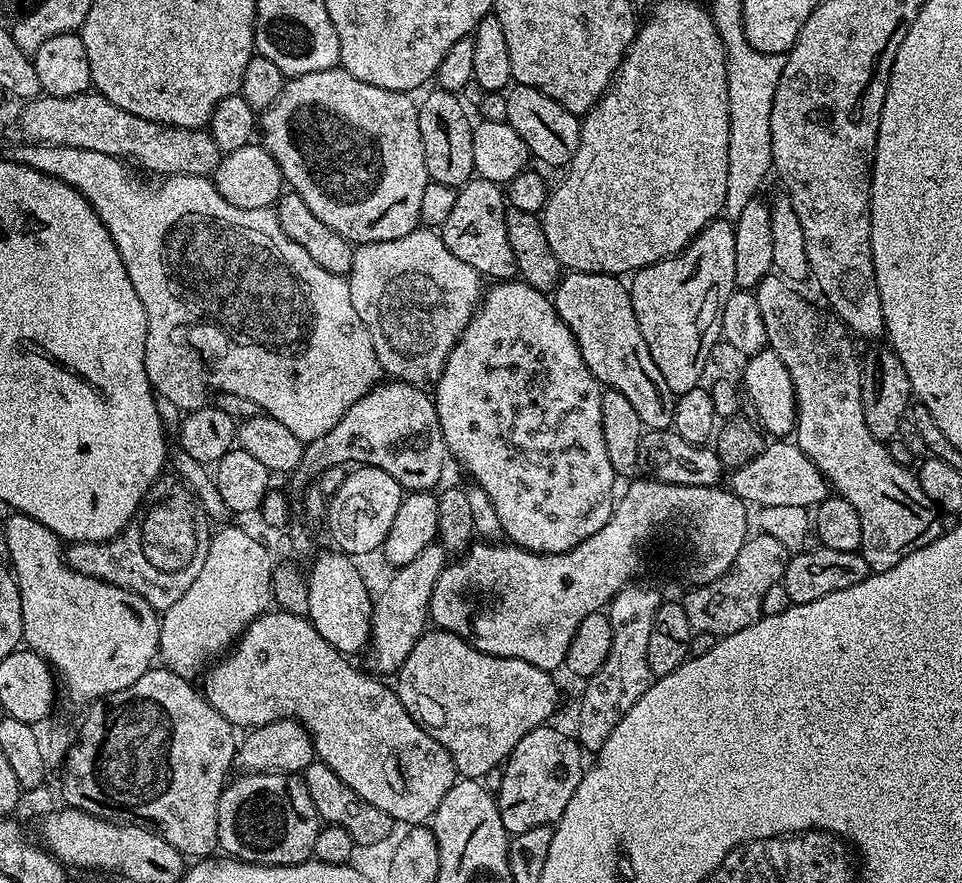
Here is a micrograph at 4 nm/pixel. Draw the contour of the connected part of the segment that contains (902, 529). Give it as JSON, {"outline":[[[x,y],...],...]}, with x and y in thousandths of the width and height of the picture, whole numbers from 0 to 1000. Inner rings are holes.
{"outline":[[[799,310],[792,315],[784,330],[788,352],[792,354],[792,365],[796,365],[797,393],[807,399],[809,405],[813,405],[813,414],[821,419],[821,433],[827,447],[825,502],[836,511],[838,519],[842,519],[842,523],[846,523],[846,528],[850,528],[850,532],[867,554],[868,561],[884,569],[884,573],[892,578],[892,587],[896,587],[893,626],[900,632],[903,644],[906,648],[925,646],[925,641],[933,641],[933,636],[938,636],[942,627],[950,627],[950,623],[958,623],[977,608],[979,581],[956,554],[952,535],[945,527],[929,523],[929,519],[925,519],[923,513],[922,502],[904,492],[894,445],[896,412],[892,403],[890,408],[890,394],[886,391],[887,382],[881,370],[864,352],[843,344],[838,336],[831,335],[825,327],[818,324],[823,325],[810,311]]]}

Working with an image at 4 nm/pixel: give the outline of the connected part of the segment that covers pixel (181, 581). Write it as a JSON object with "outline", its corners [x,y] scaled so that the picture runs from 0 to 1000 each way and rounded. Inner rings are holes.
{"outline":[[[183,541],[163,544],[150,561],[154,580],[146,575],[141,578],[144,584],[150,584],[150,589],[158,589],[162,607],[150,607],[150,598],[136,590],[117,612],[83,614],[72,619],[69,625],[71,638],[85,650],[142,670],[152,677],[152,682],[156,682],[158,689],[169,691],[181,686],[181,682],[185,682],[185,677],[198,668],[202,655],[206,655],[210,647],[210,636],[214,636],[214,625],[200,625],[200,621],[175,621],[175,616],[166,616],[166,612],[170,612],[170,598],[166,598],[166,593],[175,589],[175,571],[179,571],[179,562],[183,562],[183,552],[187,547]]]}

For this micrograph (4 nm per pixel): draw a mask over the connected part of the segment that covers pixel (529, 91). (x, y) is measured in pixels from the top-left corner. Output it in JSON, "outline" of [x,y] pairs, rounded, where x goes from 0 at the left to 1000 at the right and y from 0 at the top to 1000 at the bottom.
{"outline":[[[533,94],[526,104],[526,139],[532,144],[547,161],[550,173],[557,177],[570,190],[584,189],[593,185],[597,174],[601,174],[603,160],[604,133],[598,131],[588,120],[576,116],[563,102],[555,102],[555,97],[543,97]]]}

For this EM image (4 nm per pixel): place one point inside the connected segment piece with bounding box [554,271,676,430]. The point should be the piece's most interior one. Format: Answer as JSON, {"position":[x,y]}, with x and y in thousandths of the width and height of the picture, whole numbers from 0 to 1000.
{"position":[621,349]}

